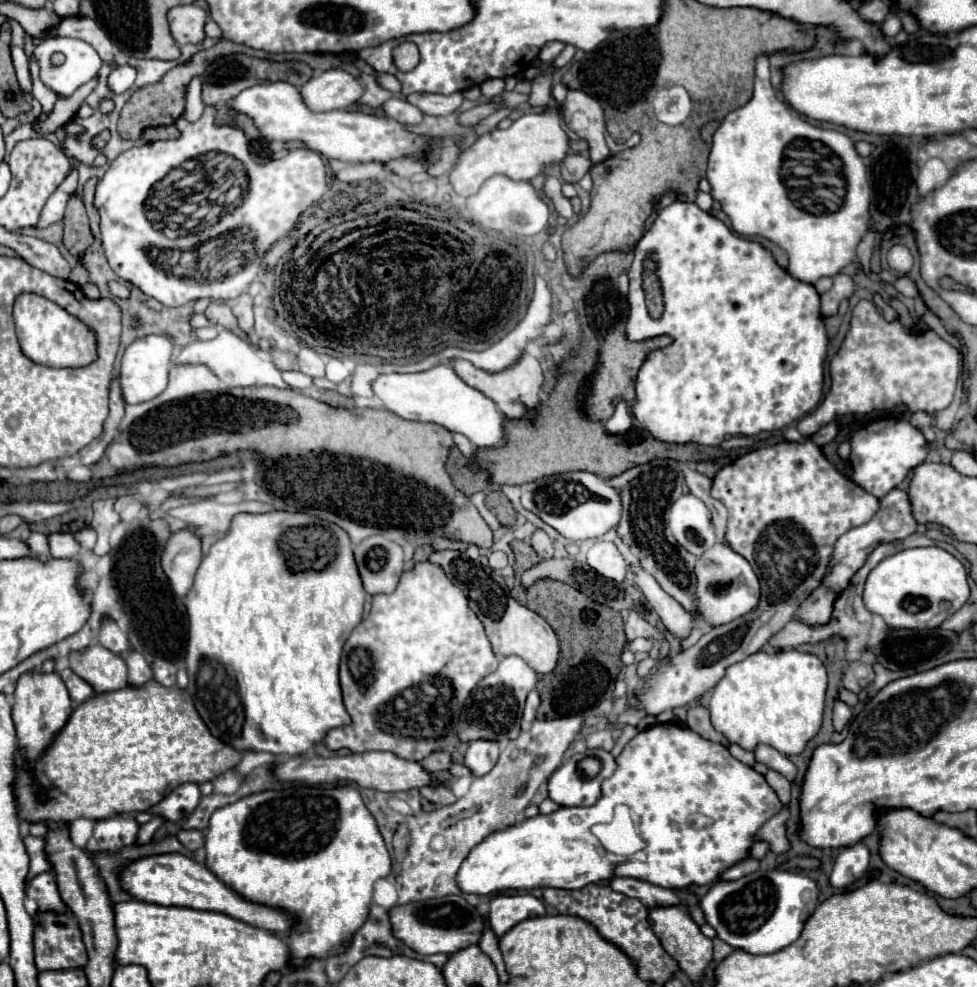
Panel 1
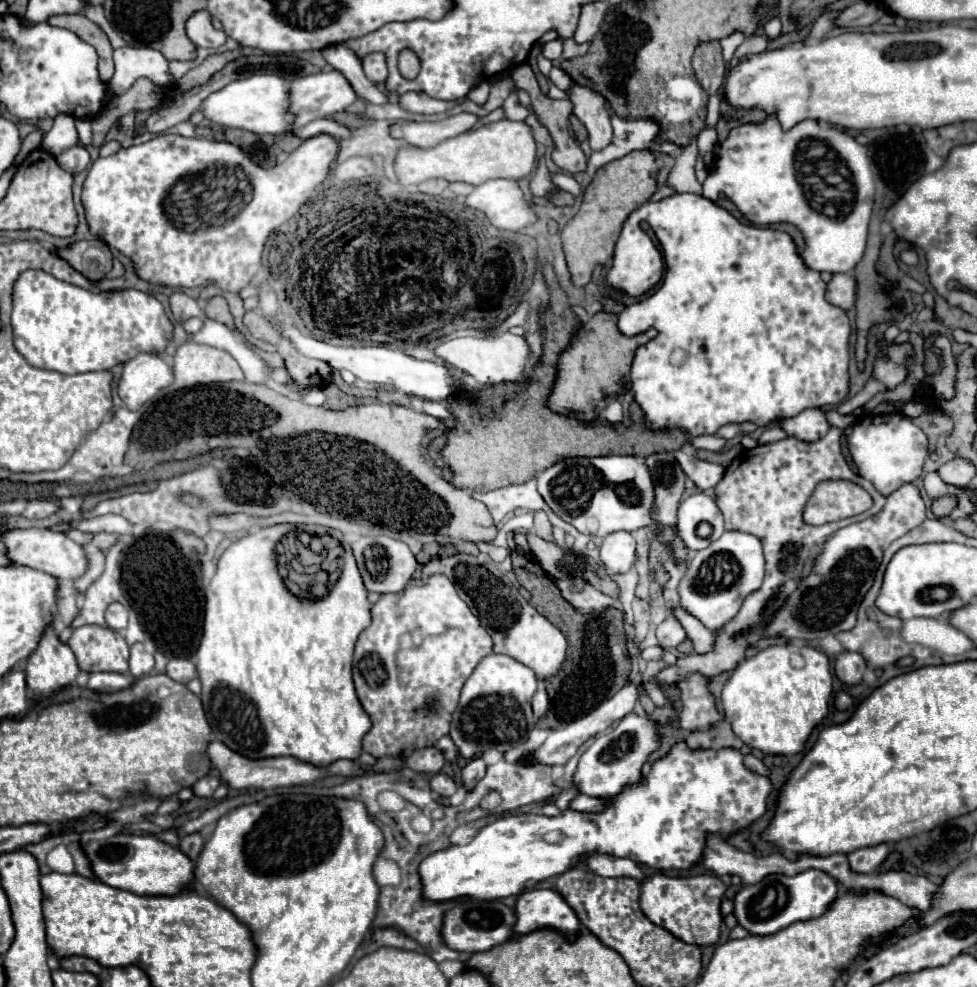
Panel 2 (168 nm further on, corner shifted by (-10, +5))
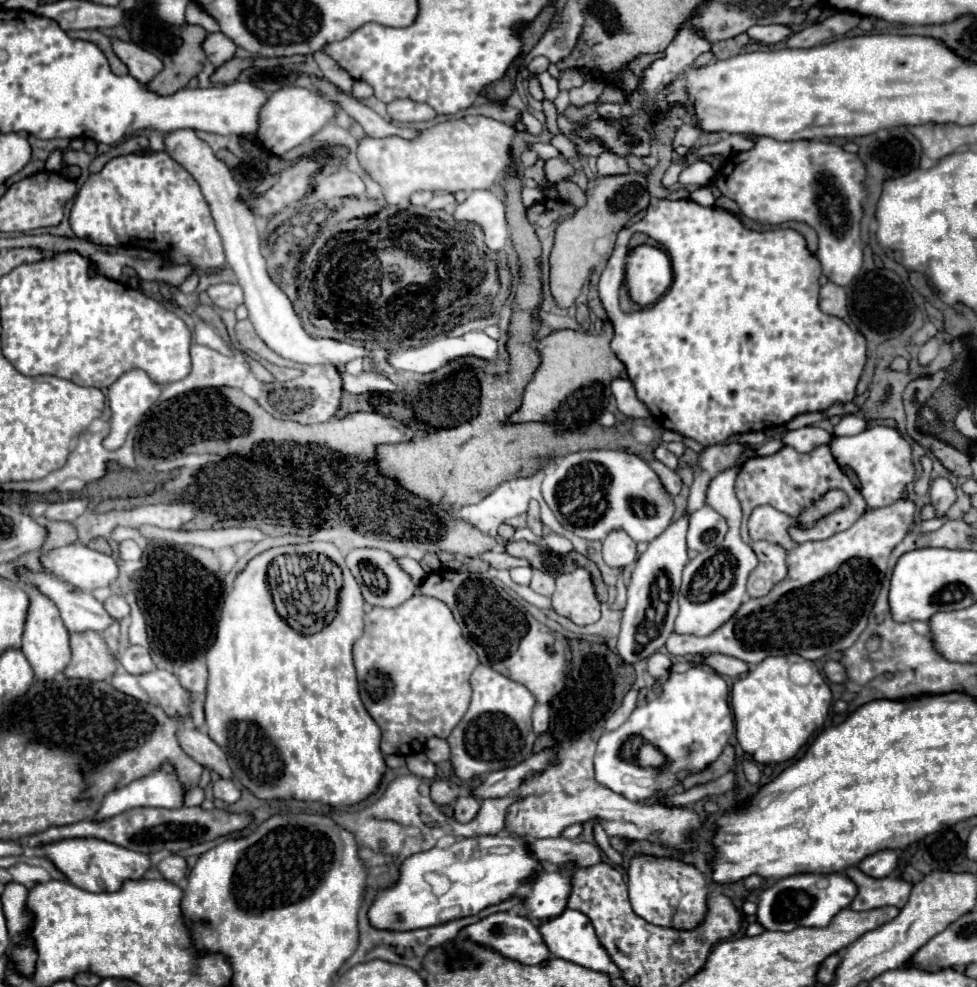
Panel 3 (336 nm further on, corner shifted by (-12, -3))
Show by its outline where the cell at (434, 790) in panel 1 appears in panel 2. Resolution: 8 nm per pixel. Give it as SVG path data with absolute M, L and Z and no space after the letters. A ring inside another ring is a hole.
M434 774L432 776L432 780L430 780L430 784L432 784L432 790L434 792L438 792L440 796L452 796L456 790L458 790L458 786L456 786L456 782L448 776L448 774Z

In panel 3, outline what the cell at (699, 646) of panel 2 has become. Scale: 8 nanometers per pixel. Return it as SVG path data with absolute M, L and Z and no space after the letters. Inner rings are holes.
M708 656L706 664L716 670L722 676L730 676L730 678L738 678L742 674L746 674L750 670L748 664L744 664L742 660L730 658L730 656Z

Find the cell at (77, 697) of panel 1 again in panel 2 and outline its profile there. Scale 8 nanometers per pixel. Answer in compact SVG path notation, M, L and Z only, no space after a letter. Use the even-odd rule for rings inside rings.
M92 672L86 688L92 692L98 692L98 694L108 694L108 692L128 688L134 680L136 678L128 676L128 674L124 676L124 674L116 674L116 672Z

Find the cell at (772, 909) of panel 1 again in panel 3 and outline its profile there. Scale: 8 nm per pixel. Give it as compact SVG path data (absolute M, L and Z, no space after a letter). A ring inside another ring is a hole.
M794 874L778 880L770 888L760 894L758 900L758 922L766 930L782 930L790 932L798 926L826 926L842 908L850 906L858 892L854 880L846 874Z

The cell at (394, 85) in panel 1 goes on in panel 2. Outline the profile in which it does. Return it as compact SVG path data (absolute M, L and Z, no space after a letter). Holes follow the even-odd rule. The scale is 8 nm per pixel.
M372 52L362 58L362 68L364 74L370 82L374 84L384 84L388 78L388 66L386 66L386 56L382 52Z

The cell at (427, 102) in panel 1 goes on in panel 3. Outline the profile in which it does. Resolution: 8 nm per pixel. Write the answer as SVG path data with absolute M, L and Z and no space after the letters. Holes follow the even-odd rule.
M394 100L388 104L388 114L394 122L406 124L406 122L424 122L432 120L436 112L428 108L428 104L412 102L412 100Z

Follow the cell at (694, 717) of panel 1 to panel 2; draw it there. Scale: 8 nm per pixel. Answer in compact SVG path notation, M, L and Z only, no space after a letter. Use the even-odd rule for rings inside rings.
M720 720L708 730L696 730L688 736L690 748L742 748L742 740L732 732L730 724L726 720Z

